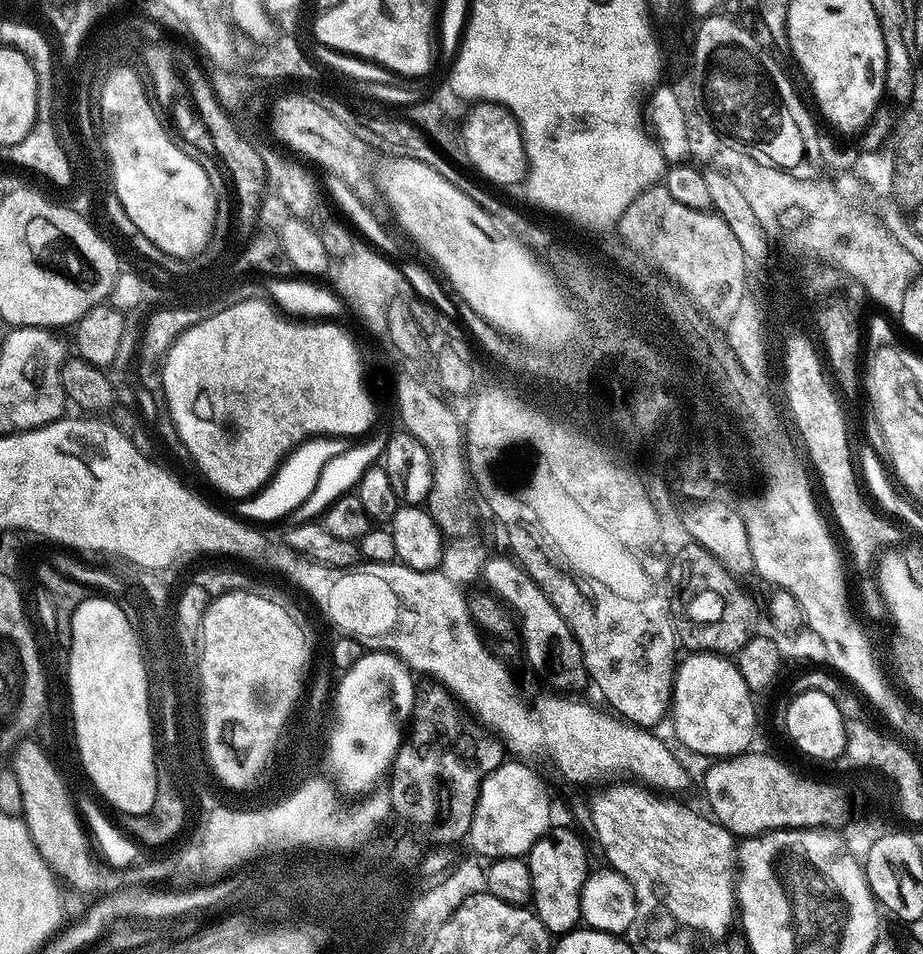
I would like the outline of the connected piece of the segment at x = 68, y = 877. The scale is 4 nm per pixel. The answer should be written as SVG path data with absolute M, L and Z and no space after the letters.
M24 744L22 748L14 748L11 753L10 770L16 775L18 787L22 790L22 806L24 824L29 830L30 838L38 853L52 868L55 875L65 884L73 884L76 888L92 888L96 884L96 866L92 862L93 845L89 833L82 823L73 803L72 794L61 788L52 765L41 756L39 748L32 744Z

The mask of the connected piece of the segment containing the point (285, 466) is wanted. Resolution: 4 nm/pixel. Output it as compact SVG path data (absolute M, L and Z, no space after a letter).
M314 436L310 440L303 440L298 447L293 448L276 469L272 479L256 493L239 501L239 515L248 522L260 522L256 520L280 520L283 516L291 517L296 508L302 506L318 482L322 468L350 447L347 439L339 436Z

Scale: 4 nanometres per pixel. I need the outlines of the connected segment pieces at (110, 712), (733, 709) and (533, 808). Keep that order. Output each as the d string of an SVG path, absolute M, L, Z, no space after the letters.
M92 594L73 611L72 634L67 645L66 664L72 667L72 698L74 724L80 731L82 762L86 763L90 778L116 805L116 812L125 817L148 814L154 806L156 790L154 723L149 712L147 674L139 668L145 660L142 640L136 636L129 613L119 608L107 595Z
M692 652L688 657L679 661L676 670L676 679L672 682L672 703L670 705L670 720L676 723L676 736L689 748L692 752L697 752L700 756L710 756L709 758L729 758L739 755L740 753L749 751L752 747L752 740L758 734L756 728L756 704L754 694L746 686L746 678L742 678L742 674L738 671L735 663L727 655L717 654L715 652Z
M505 762L497 766L493 772L488 775L482 782L480 787L480 793L476 799L476 809L472 815L472 821L470 822L470 830L466 837L467 843L472 843L472 848L480 856L488 856L487 858L499 858L502 856L519 856L521 858L527 857L529 850L534 846L534 842L538 842L541 836L545 835L553 827L554 821L552 821L552 800L548 797L549 789L546 787L545 781L535 767L530 766L527 768L524 764L511 764L511 762Z

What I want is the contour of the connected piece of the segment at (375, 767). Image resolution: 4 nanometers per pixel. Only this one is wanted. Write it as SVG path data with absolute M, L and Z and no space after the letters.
M379 650L365 651L341 676L334 688L336 721L328 736L328 756L340 775L339 787L364 794L389 775L412 715L418 684L396 653Z

